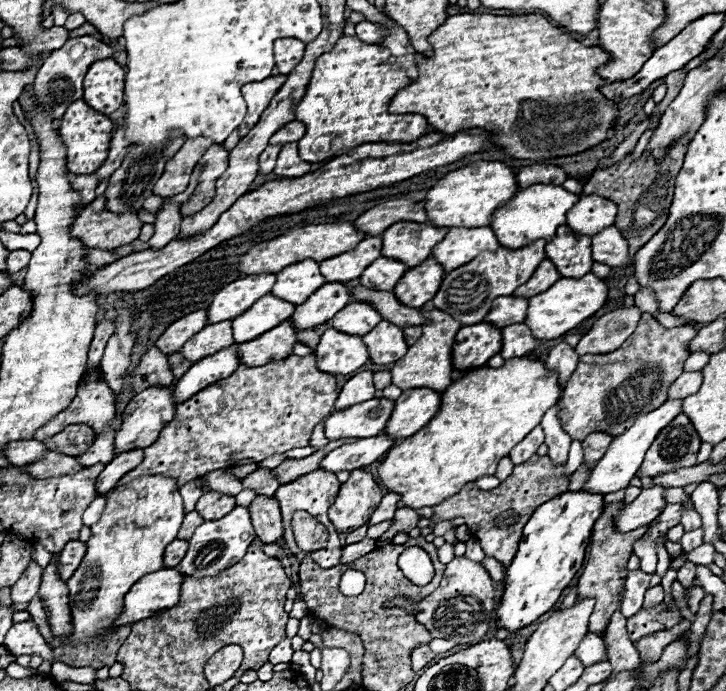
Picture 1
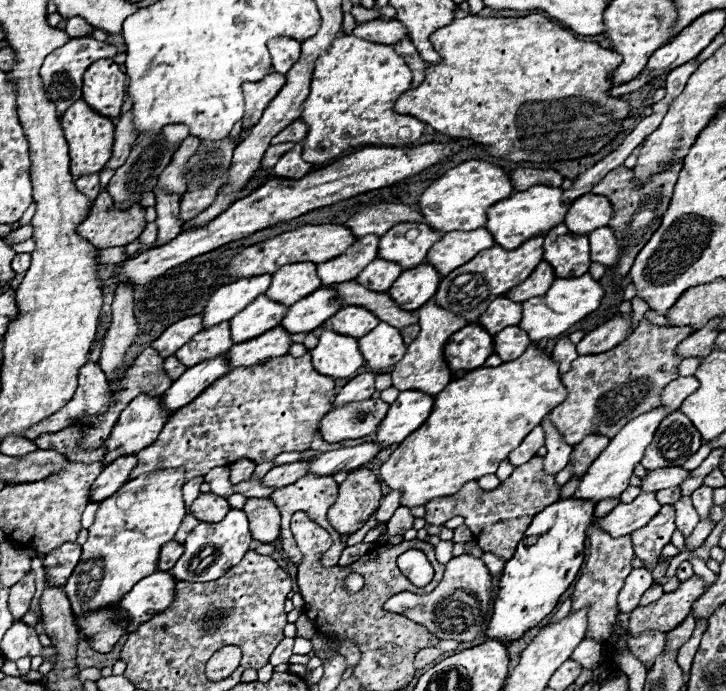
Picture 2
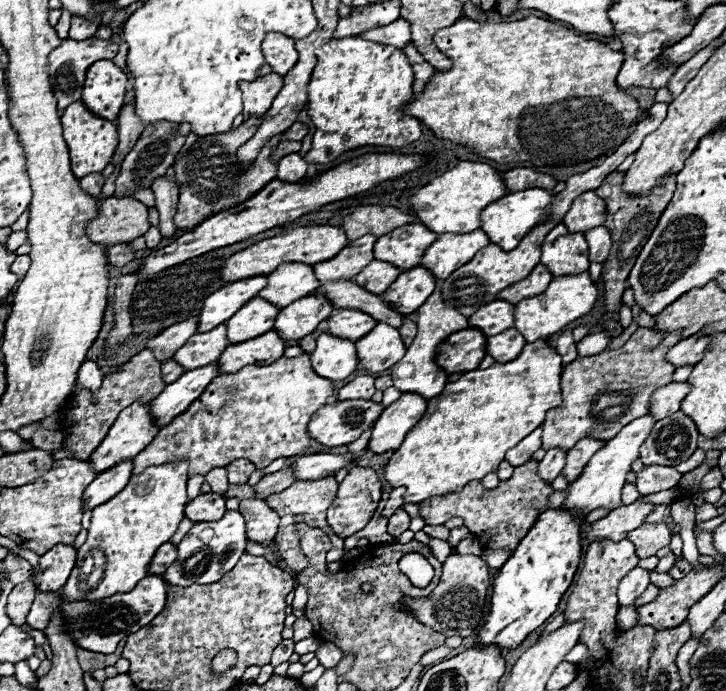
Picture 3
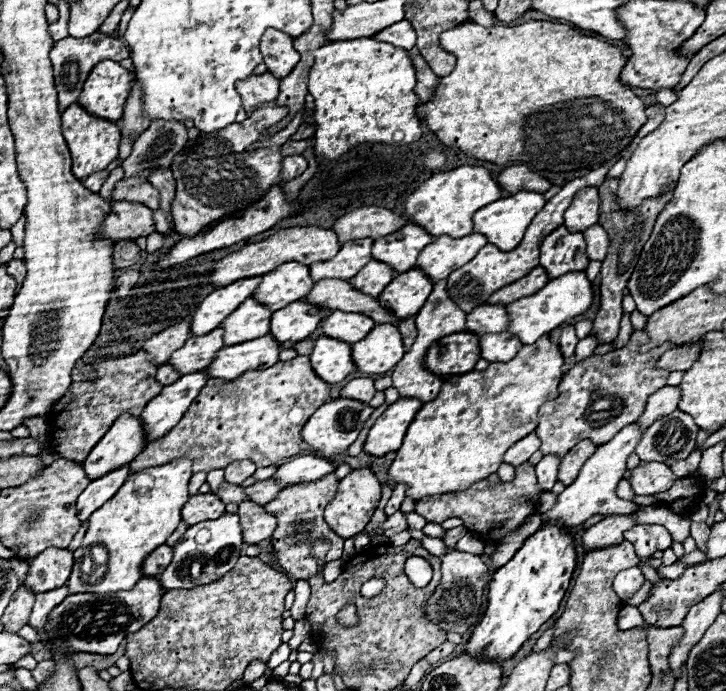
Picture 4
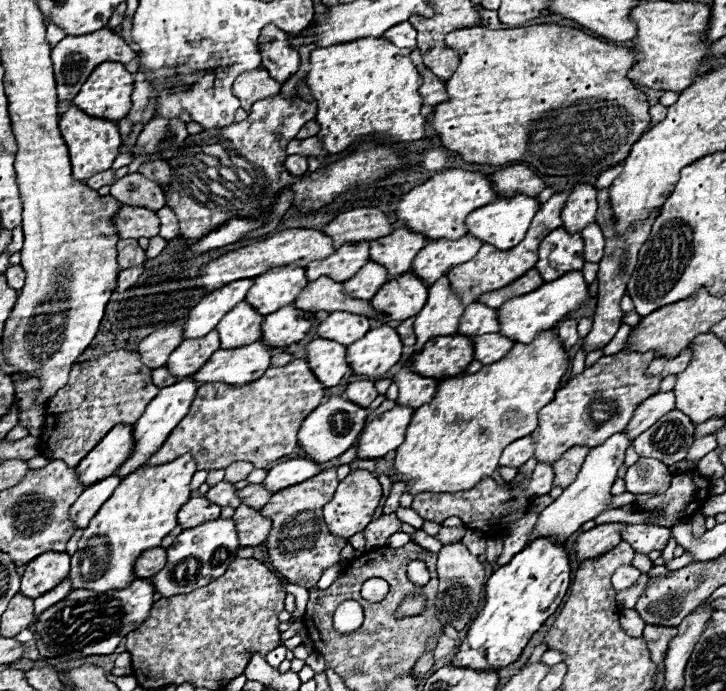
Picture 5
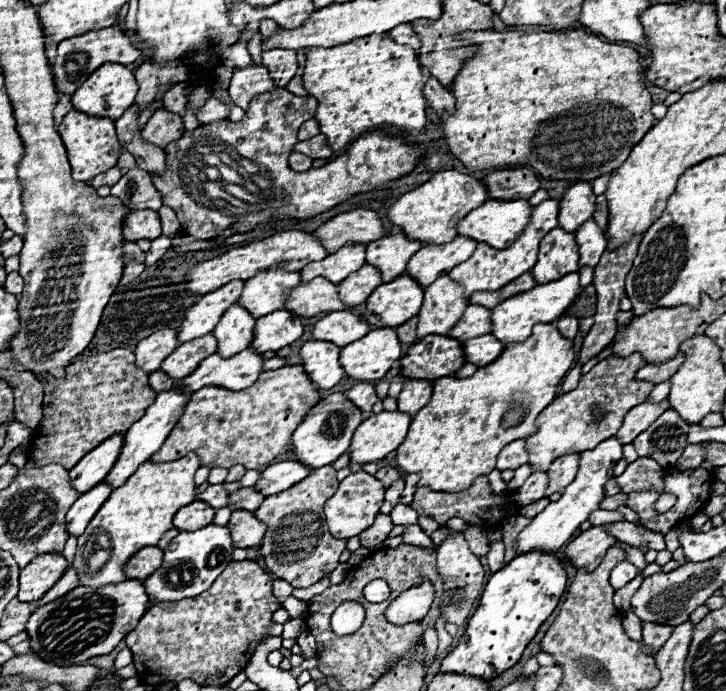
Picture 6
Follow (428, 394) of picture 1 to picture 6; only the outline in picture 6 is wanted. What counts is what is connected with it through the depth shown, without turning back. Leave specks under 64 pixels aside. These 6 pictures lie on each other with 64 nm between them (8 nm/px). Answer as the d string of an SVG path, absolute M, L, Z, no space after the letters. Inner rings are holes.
M380 412L366 418L350 444L352 464L368 464L382 460L386 454L394 452L400 442L404 442L410 426L410 416L406 412Z

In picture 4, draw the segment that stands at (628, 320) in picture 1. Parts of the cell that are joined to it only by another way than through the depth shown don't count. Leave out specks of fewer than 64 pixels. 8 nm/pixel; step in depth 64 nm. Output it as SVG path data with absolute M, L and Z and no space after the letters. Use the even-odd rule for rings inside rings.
M586 336L586 338L578 340L578 344L576 344L576 362L592 356L592 352L594 352L598 346L600 346L600 342L598 342L594 336Z

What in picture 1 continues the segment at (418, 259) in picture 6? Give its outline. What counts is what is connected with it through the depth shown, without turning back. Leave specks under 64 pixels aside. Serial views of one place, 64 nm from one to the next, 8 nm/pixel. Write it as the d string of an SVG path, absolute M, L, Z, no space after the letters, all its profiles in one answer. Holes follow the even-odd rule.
M452 228L446 238L436 244L432 258L436 258L448 272L474 260L484 250L496 252L498 248L500 242L490 228Z

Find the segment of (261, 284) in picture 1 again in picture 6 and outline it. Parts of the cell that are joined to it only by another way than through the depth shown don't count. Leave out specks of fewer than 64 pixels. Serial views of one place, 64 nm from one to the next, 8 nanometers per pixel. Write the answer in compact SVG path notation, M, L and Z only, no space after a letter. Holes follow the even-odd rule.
M228 282L228 286L222 286L220 290L204 294L200 302L196 302L186 312L186 318L178 332L180 344L194 338L202 338L208 332L212 332L220 316L240 300L242 290L244 290L244 282Z

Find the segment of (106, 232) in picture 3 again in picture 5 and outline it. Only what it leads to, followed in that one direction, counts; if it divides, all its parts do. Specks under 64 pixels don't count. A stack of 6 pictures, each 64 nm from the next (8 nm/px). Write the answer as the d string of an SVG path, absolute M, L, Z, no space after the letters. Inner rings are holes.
M120 206L112 218L112 226L120 238L152 238L158 234L156 212L142 206Z

